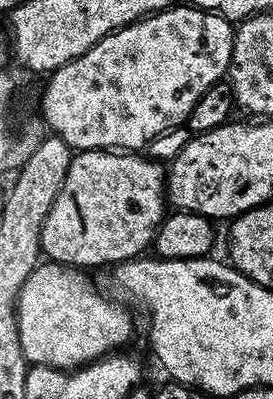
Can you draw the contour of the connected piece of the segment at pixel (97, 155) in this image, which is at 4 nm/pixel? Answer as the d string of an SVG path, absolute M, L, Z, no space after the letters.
M83 149L71 156L64 187L60 187L60 195L56 195L56 203L52 211L48 211L42 228L42 251L51 262L67 267L110 267L119 261L137 258L151 248L154 232L168 212L167 170L142 156L146 155L104 149Z

